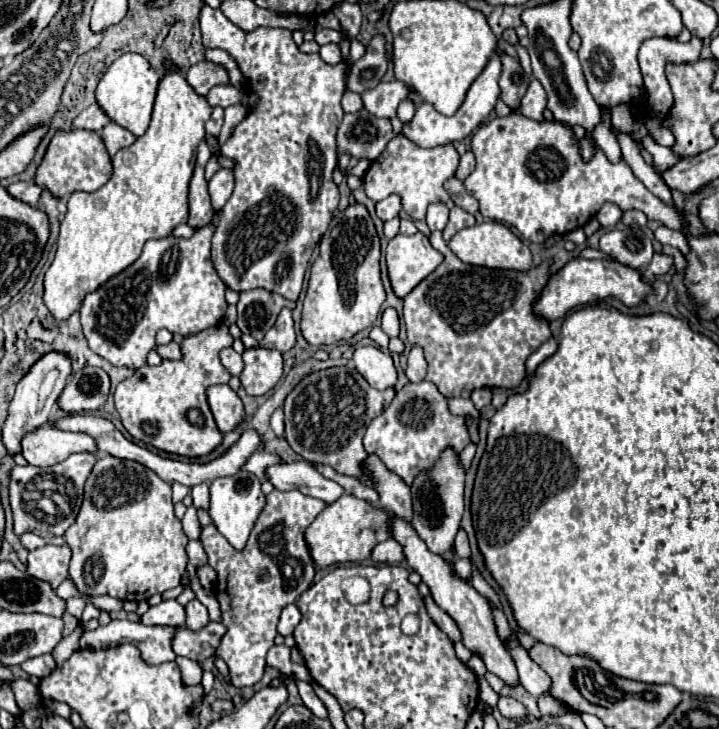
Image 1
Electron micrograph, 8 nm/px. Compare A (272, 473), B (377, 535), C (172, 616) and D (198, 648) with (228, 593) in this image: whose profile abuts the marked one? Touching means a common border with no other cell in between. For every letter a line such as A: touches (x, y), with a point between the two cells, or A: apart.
A: touches (303, 493)
B: touches (306, 542)
C: apart
D: touches (221, 637)

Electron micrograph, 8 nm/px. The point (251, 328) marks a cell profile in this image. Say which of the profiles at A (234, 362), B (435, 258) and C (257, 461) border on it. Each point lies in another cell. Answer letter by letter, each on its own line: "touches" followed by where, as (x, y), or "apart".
A: apart
B: apart
C: apart

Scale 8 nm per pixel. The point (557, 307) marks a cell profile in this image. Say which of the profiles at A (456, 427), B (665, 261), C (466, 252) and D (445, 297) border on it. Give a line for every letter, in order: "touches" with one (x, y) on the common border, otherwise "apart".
A: apart
B: touches (642, 278)
C: apart
D: touches (535, 299)

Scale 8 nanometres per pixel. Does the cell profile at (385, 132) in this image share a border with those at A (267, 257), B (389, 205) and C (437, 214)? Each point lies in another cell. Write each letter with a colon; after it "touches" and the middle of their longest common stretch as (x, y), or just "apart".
A: touches (335, 135)
B: apart
C: apart

